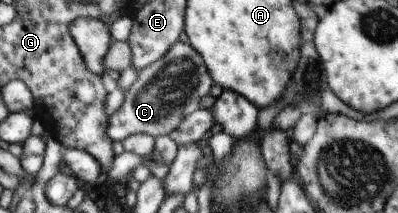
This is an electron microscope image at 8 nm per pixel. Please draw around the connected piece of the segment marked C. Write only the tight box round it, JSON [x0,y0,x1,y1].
[107,41,213,142]

